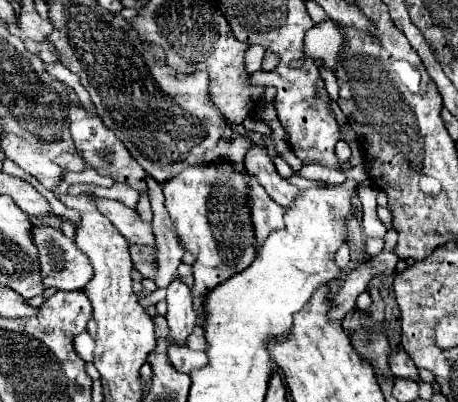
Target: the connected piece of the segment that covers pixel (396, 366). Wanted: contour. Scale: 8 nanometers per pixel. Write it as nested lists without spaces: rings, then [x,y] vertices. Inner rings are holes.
[[[405,350],[389,352],[389,368],[391,368],[393,376],[397,376],[397,378],[411,378],[411,380],[419,382],[417,366],[413,364],[413,360],[409,358],[409,354]]]

